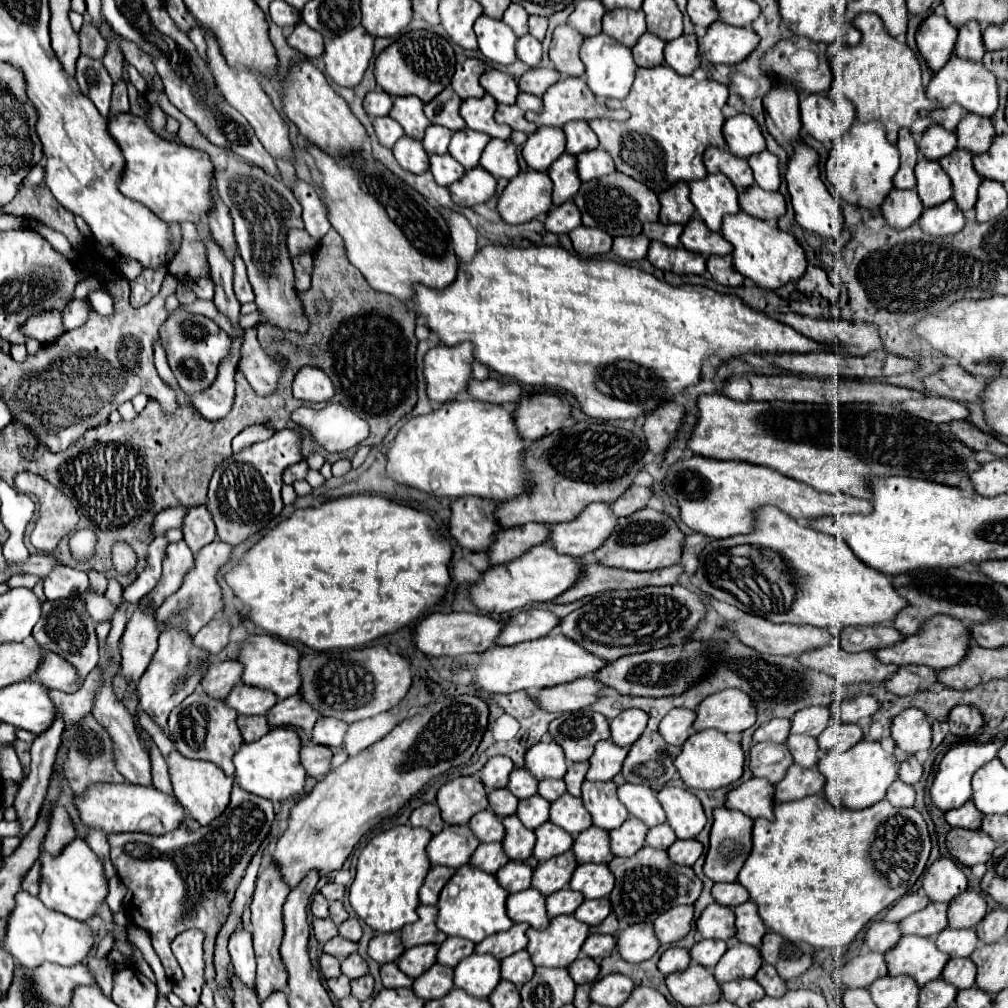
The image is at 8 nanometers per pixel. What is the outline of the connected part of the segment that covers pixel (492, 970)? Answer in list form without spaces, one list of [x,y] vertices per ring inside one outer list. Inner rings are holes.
[[[472,953],[454,969],[454,985],[474,997],[488,997],[500,979],[500,961],[492,955]]]

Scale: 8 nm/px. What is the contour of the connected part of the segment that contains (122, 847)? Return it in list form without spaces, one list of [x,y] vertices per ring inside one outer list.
[[[234,785],[226,811],[206,827],[200,827],[192,819],[192,823],[186,821],[164,835],[108,835],[112,865],[126,889],[132,893],[132,905],[142,915],[142,923],[136,925],[150,933],[152,947],[158,953],[170,983],[178,983],[184,977],[170,951],[170,943],[174,933],[182,933],[192,927],[204,931],[204,979],[206,983],[214,981],[214,939],[228,917],[230,901],[234,899],[234,891],[242,881],[246,867],[270,833],[272,821],[272,801],[246,793]]]

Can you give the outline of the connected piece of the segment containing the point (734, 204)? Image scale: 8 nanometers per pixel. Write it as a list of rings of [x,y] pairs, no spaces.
[[[722,173],[708,175],[700,181],[690,181],[690,201],[710,231],[720,231],[722,217],[738,213],[738,191]]]

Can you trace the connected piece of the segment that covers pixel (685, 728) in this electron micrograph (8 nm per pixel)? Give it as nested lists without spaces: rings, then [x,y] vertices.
[[[672,709],[662,721],[660,721],[660,735],[670,745],[684,745],[684,741],[692,733],[692,723],[696,719],[694,711],[688,709]]]

